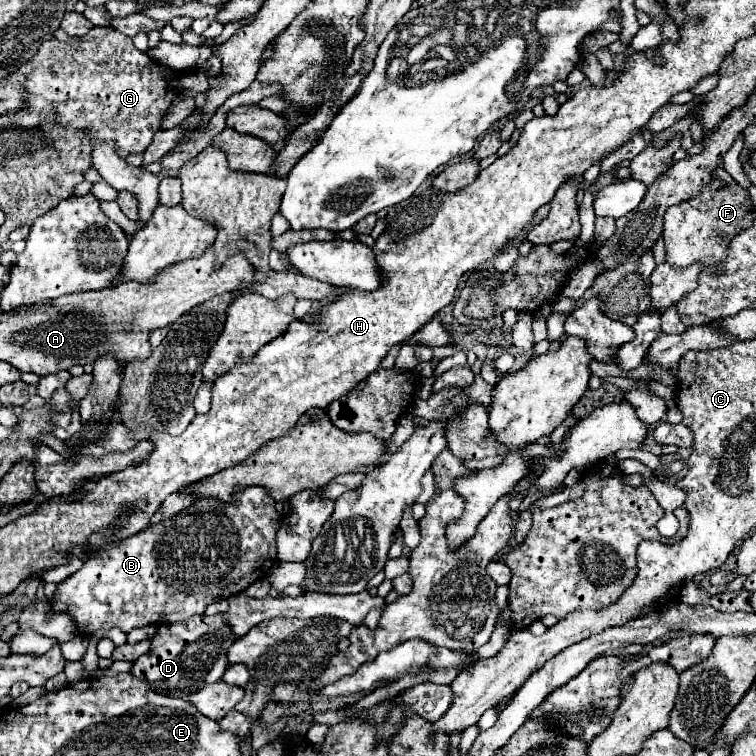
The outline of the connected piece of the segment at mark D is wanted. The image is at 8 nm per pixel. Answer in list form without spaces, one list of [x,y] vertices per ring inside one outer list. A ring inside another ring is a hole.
[[[194,616],[186,624],[166,624],[158,628],[158,634],[150,642],[150,652],[134,660],[130,674],[140,680],[148,680],[150,688],[158,694],[188,700],[190,694],[198,692],[202,684],[218,682],[228,666],[226,650],[236,638],[226,626],[224,616]]]

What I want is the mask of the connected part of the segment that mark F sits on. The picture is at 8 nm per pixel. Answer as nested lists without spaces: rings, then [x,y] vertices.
[[[724,170],[714,172],[712,182],[704,192],[678,206],[672,206],[664,218],[664,248],[666,262],[672,268],[688,268],[692,264],[702,264],[702,270],[714,270],[720,262],[726,260],[726,248],[732,242],[734,234],[750,228],[754,220],[754,208],[748,190],[740,188],[738,182]]]

